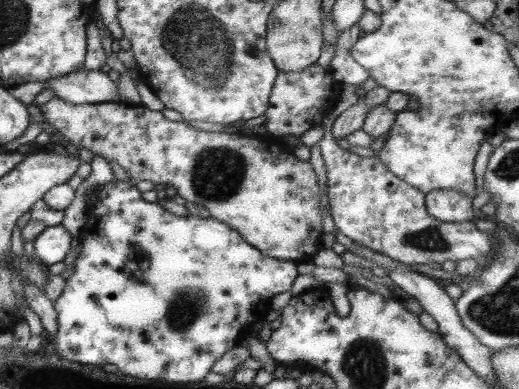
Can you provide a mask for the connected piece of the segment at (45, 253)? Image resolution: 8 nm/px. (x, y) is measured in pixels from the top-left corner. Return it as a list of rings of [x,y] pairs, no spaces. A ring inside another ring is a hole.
[[[62,225],[47,227],[33,240],[36,260],[46,266],[62,261],[70,250],[71,235]]]

